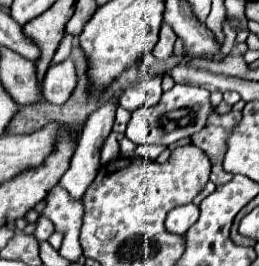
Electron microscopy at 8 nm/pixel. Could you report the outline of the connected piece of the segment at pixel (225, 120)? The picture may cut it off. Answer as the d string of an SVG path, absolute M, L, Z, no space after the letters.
M231 111L227 115L219 115L215 113L215 117L211 117L211 121L207 121L207 129L201 129L201 133L195 133L191 137L193 145L201 147L207 157L211 159L213 163L213 169L211 169L211 181L215 185L223 185L227 181L231 181L231 173L227 173L223 169L223 157L225 157L225 151L227 151L227 139L231 135L231 131L235 129L233 125L237 125L241 121L241 115Z

